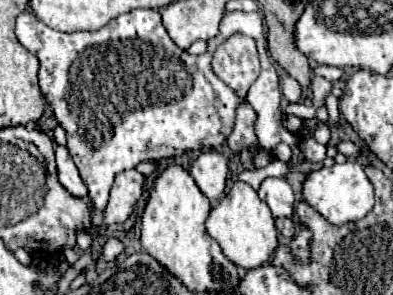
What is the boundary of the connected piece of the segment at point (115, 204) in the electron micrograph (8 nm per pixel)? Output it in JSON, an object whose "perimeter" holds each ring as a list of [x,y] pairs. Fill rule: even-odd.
{"perimeter":[[[136,169],[122,171],[120,175],[116,175],[104,215],[106,225],[124,223],[130,217],[132,207],[140,199],[142,191],[144,191],[144,175],[140,175]]]}

